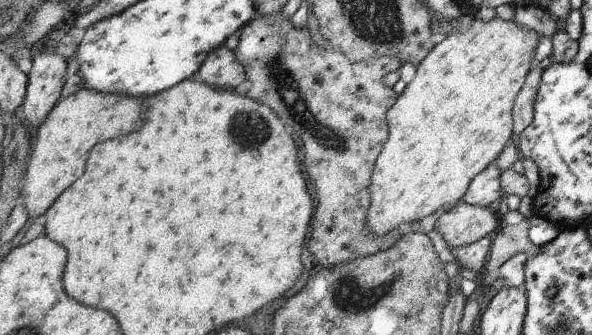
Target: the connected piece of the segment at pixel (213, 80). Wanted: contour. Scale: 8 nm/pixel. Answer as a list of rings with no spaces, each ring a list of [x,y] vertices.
[[[224,45],[210,52],[197,72],[201,82],[217,90],[234,91],[246,77],[244,65],[237,60],[236,53]]]

